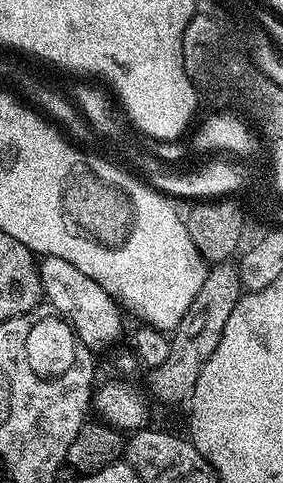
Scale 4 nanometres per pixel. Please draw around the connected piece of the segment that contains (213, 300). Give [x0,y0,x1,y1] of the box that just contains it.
[149,260,243,405]

